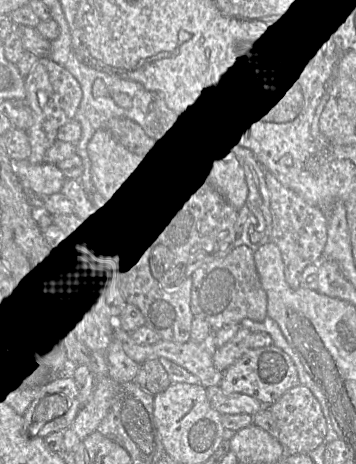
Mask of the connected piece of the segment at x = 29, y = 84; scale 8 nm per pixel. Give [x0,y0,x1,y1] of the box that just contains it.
[24,56,82,164]

